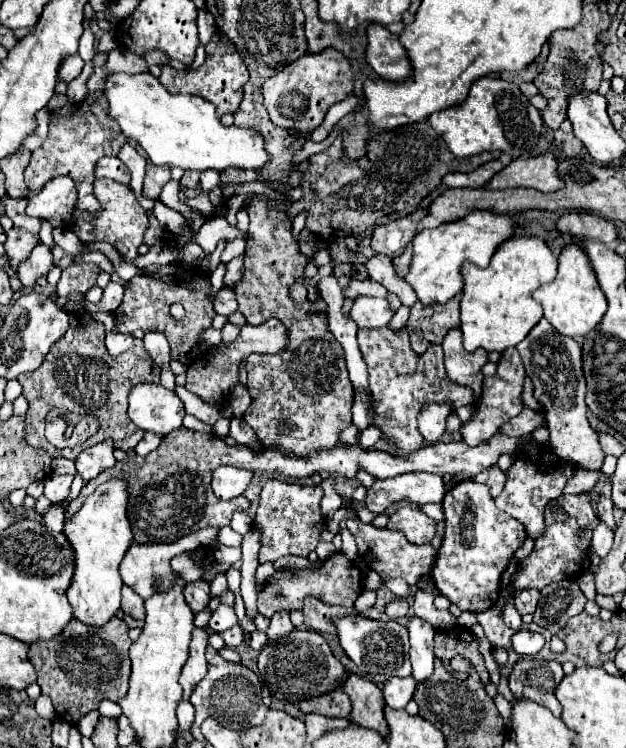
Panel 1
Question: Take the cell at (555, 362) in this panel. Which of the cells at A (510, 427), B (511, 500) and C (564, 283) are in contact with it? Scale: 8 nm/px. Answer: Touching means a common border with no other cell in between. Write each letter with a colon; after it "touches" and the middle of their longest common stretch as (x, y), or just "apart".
A: touches (544, 418)
B: touches (567, 464)
C: touches (555, 328)

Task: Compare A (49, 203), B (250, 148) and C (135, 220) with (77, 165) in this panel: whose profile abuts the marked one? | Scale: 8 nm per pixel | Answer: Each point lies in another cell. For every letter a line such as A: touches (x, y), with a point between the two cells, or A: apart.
A: touches (73, 183)
B: touches (115, 119)
C: touches (96, 198)

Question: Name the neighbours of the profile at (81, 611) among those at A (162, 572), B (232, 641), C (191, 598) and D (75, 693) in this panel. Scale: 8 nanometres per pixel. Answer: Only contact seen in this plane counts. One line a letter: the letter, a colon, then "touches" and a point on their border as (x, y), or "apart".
A: touches (121, 562)
B: apart
C: apart
D: touches (92, 625)

